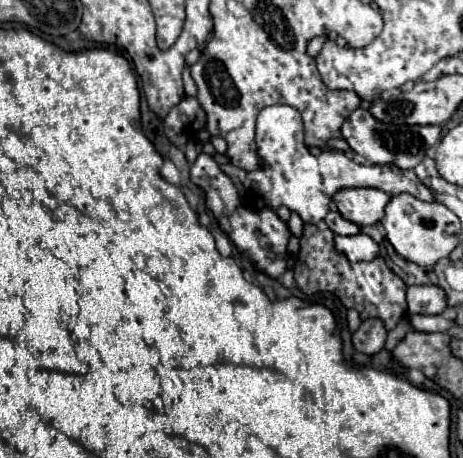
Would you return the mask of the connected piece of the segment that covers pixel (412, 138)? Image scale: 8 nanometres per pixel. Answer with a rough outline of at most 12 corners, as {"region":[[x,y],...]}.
{"region":[[366,109],[342,125],[352,151],[414,169],[440,125],[386,125]]}

